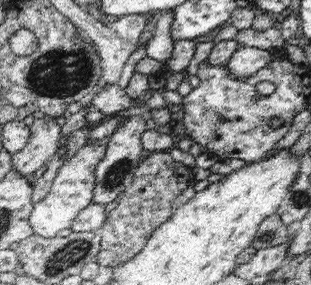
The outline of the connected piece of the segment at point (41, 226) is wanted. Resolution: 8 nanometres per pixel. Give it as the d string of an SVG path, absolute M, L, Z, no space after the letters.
M90 142L83 146L78 152L60 167L59 173L55 176L52 188L48 194L35 203L30 213L28 222L32 227L32 234L40 235L42 238L52 238L65 228L71 228L73 220L81 210L84 210L92 200L92 188L94 188L94 170L104 158L106 144L104 142Z

